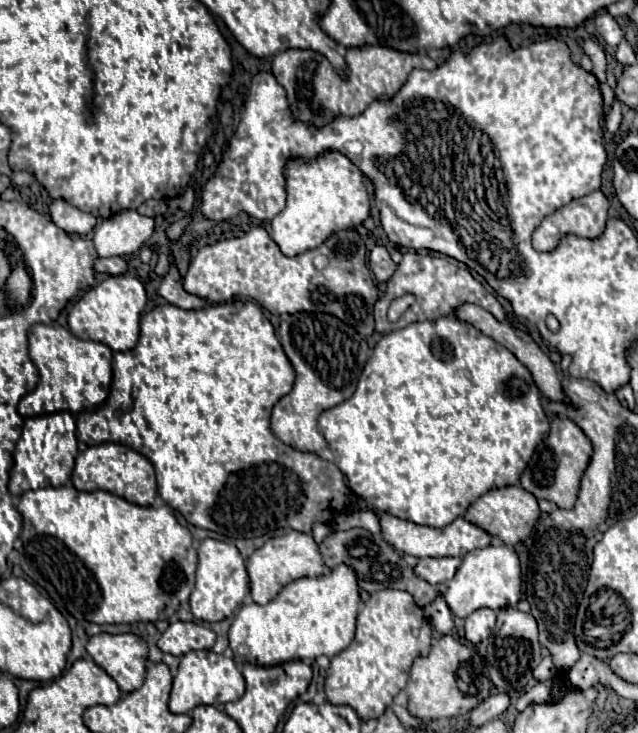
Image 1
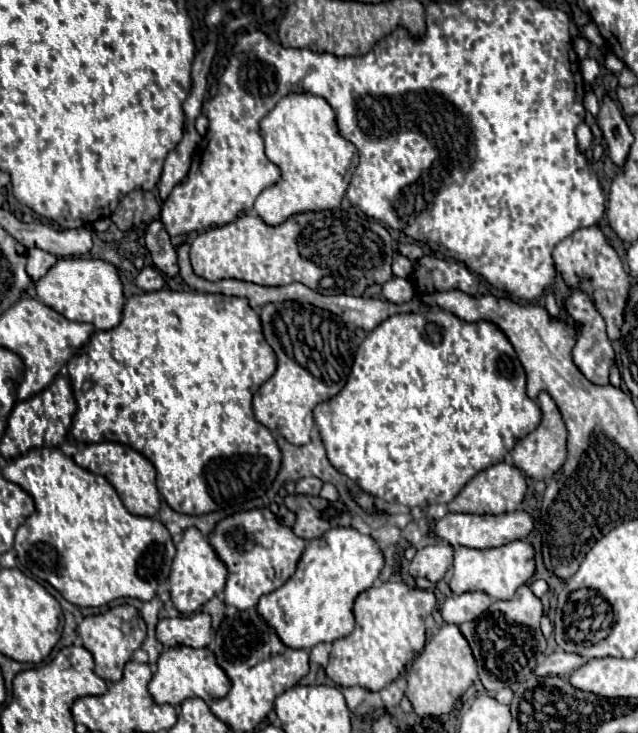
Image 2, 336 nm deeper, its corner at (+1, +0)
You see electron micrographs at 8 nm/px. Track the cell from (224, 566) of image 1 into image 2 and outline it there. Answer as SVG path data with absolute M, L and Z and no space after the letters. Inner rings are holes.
M189 527L183 531L181 541L175 545L177 553L173 557L171 573L169 573L169 585L171 585L171 601L175 609L183 615L191 615L199 611L211 597L223 591L227 581L227 569L221 561L217 561L217 555L213 553L213 547L205 541L199 529Z

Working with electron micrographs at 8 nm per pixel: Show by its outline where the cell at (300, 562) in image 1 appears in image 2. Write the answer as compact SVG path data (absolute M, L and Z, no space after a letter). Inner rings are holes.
M267 507L237 511L221 519L209 535L209 545L227 567L223 603L237 609L255 607L261 595L283 585L293 575L293 569L305 549L305 541L297 537L291 527L277 521Z

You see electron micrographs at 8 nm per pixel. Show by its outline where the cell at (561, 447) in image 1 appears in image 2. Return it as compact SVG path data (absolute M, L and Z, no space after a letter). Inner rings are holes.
M541 391L537 397L537 403L541 407L541 423L535 431L531 431L527 437L523 437L521 441L517 441L517 445L513 447L511 455L513 455L513 465L517 465L517 469L521 469L525 475L533 477L533 479L549 479L557 469L561 469L561 465L565 463L567 457L567 429L565 423L561 419L561 413L555 405L555 401L551 399L549 393Z

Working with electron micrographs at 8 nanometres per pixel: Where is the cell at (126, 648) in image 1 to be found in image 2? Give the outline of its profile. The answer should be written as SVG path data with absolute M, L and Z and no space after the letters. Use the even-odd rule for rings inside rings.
M123 605L113 607L113 609L109 609L107 613L99 613L99 615L85 617L85 619L77 625L77 635L81 637L83 647L85 647L87 651L91 651L91 655L93 655L93 659L95 659L95 673L97 673L101 679L111 681L111 683L115 683L115 681L121 679L121 673L123 673L125 663L131 659L133 651L139 649L141 643L143 643L143 639L145 639L145 629L143 629L143 627L145 627L145 623L143 623L141 615L139 615L135 609L123 607ZM123 621L129 621L131 625L135 625L131 633L123 633L123 631L121 631Z

